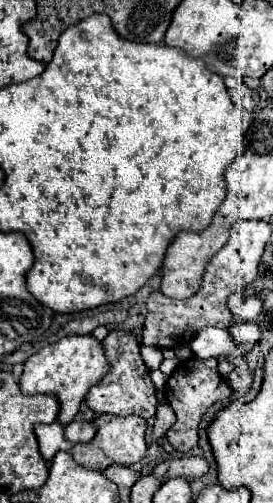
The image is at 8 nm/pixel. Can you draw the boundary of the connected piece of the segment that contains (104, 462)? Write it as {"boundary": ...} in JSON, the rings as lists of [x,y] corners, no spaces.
{"boundary":[[[101,414],[95,418],[97,424],[97,434],[91,442],[87,444],[77,444],[73,446],[73,458],[85,466],[85,468],[99,468],[105,470],[109,464],[123,464],[131,466],[139,462],[147,451],[148,445],[145,441],[145,432],[147,429],[146,420],[139,416],[111,416],[111,414]]]}

